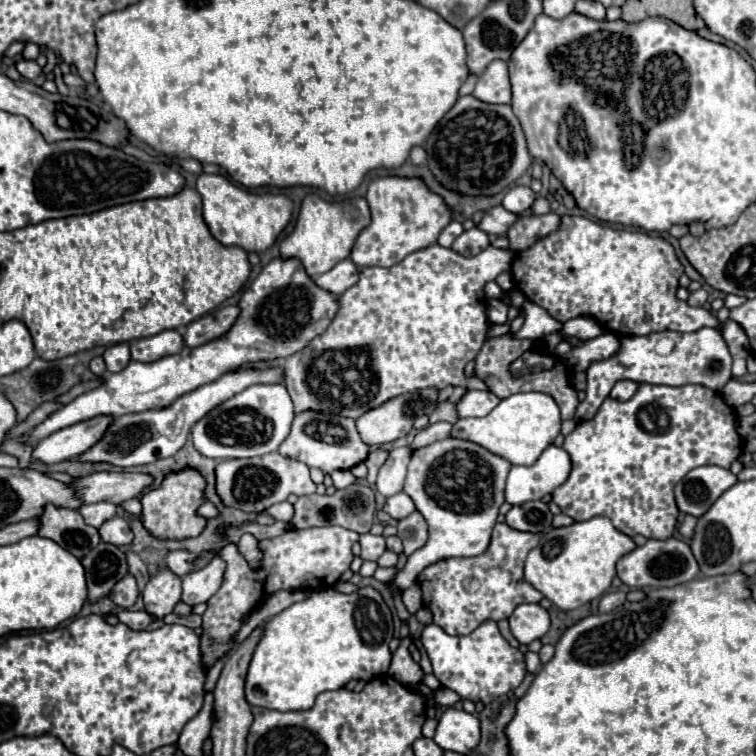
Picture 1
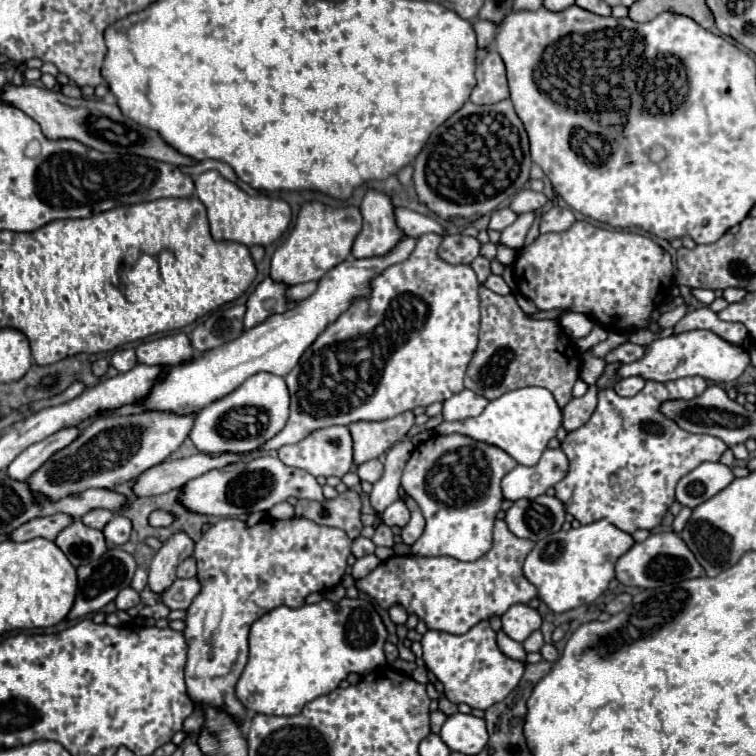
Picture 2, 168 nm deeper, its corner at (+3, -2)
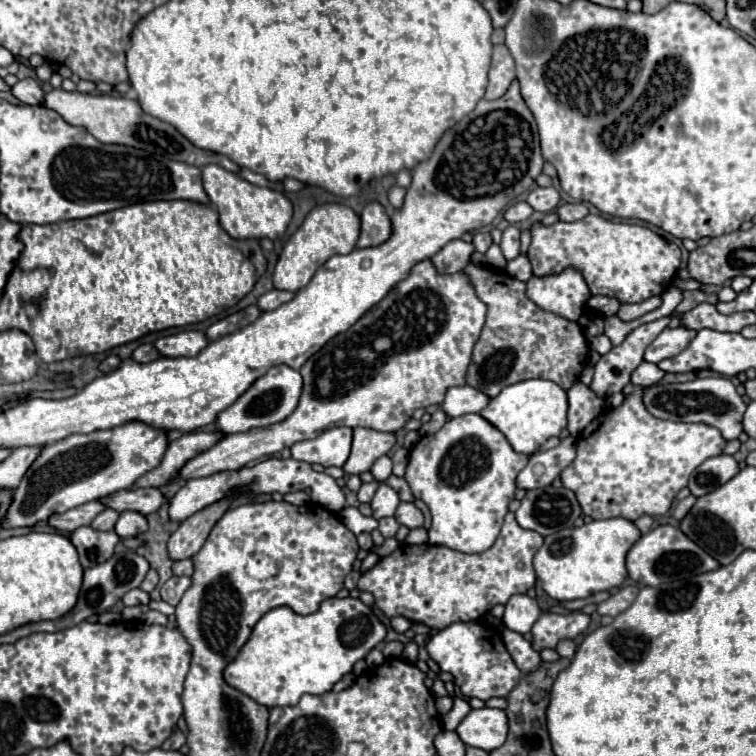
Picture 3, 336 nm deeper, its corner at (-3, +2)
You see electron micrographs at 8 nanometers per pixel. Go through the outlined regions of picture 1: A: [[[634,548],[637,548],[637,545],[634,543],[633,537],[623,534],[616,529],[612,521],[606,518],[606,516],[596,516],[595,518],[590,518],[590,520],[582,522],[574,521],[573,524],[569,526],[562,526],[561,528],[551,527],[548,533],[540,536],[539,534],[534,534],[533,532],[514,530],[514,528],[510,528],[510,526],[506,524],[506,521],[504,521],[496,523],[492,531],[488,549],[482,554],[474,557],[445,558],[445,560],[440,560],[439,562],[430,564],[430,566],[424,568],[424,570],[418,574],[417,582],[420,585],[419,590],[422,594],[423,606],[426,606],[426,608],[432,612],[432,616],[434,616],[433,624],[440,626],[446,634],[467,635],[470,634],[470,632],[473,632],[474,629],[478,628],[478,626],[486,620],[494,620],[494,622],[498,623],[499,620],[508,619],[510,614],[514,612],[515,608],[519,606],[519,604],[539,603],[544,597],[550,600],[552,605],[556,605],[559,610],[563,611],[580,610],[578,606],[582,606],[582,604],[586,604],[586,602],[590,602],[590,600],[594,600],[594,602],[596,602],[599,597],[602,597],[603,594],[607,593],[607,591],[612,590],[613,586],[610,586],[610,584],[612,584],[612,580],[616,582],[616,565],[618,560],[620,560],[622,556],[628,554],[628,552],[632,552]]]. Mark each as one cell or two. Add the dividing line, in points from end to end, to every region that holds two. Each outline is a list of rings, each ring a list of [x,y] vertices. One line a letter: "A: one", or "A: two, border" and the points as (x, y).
A: two, border (540, 536), (538, 543), (524, 560), (523, 576), (545, 596)

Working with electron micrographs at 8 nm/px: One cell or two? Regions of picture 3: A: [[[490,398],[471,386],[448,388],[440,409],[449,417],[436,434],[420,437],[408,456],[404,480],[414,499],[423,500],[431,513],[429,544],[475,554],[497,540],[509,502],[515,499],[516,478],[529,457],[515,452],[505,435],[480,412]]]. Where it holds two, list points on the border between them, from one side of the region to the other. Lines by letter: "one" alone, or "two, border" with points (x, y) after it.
A: two, border (479, 413), (471, 412), (449, 417)

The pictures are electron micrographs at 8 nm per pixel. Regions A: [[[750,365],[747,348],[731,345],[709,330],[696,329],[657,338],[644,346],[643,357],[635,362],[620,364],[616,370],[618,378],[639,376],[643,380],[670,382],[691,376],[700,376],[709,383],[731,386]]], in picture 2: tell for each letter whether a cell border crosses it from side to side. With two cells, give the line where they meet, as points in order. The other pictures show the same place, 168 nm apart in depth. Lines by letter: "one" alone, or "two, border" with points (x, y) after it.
A: one

